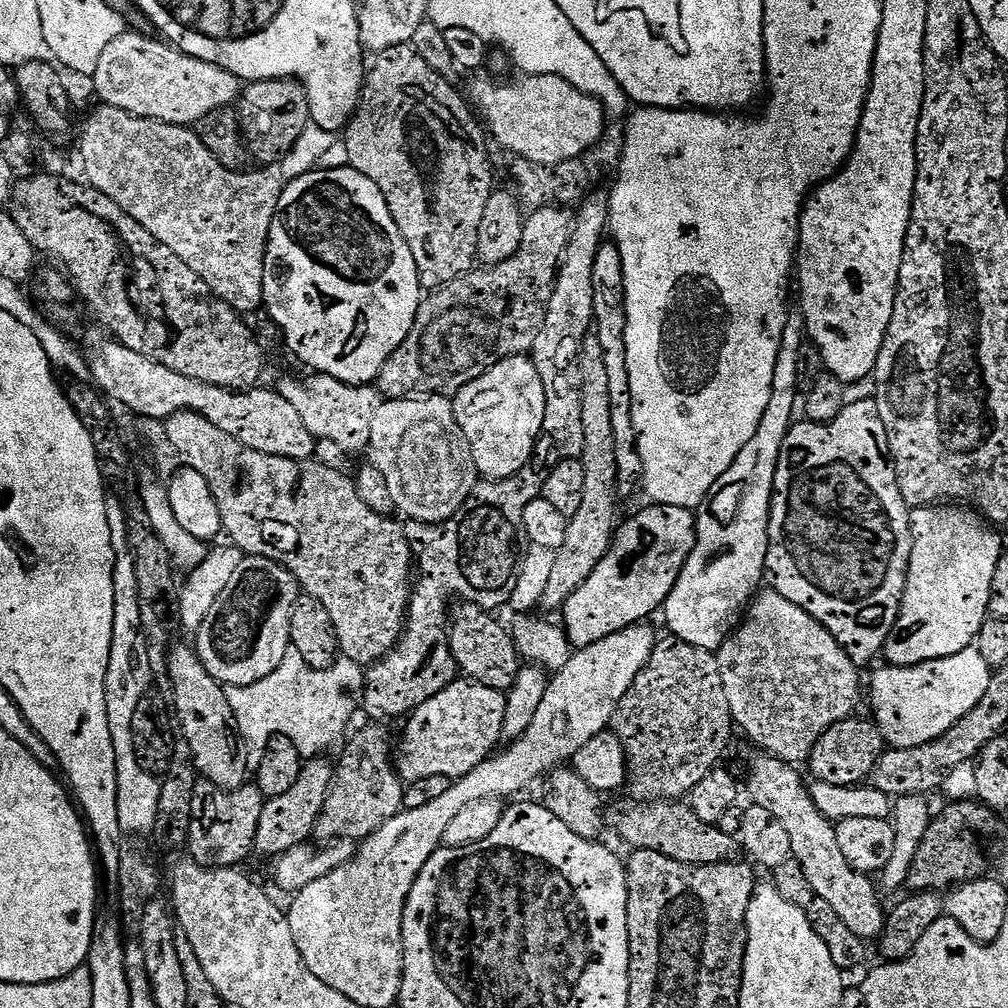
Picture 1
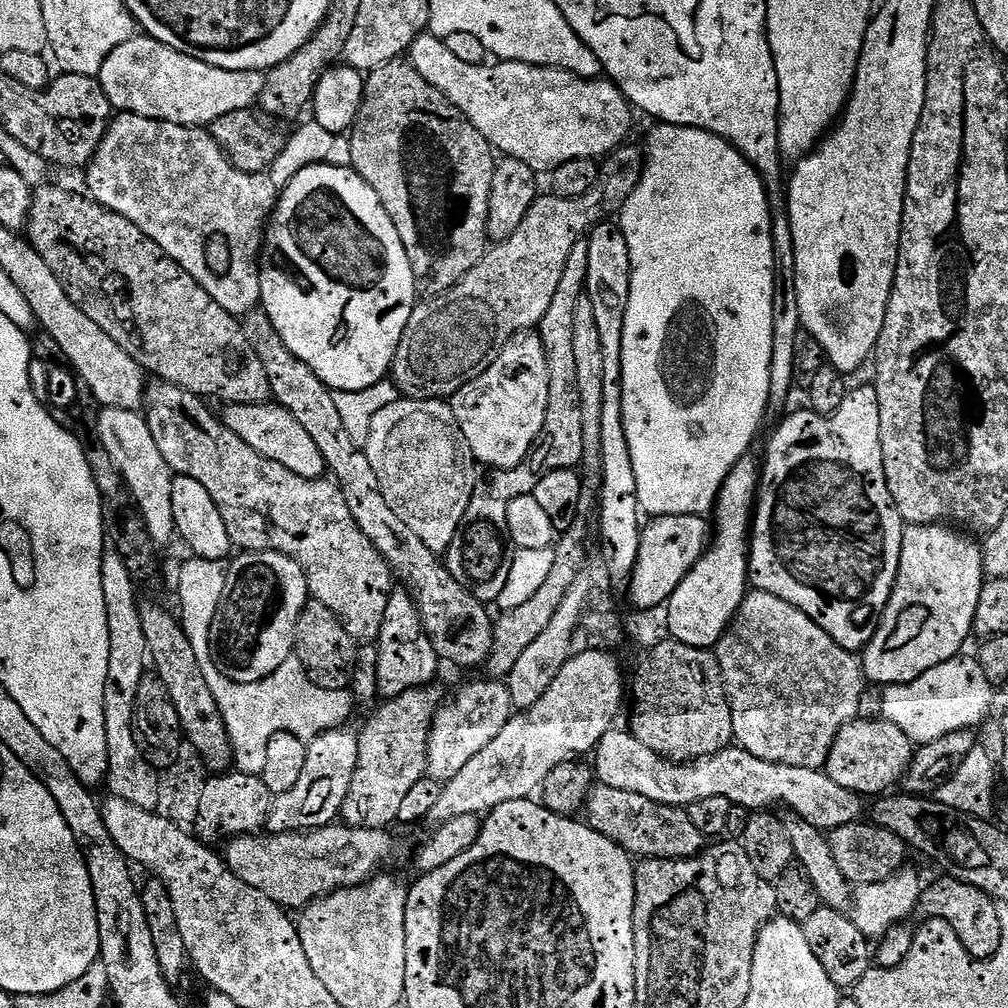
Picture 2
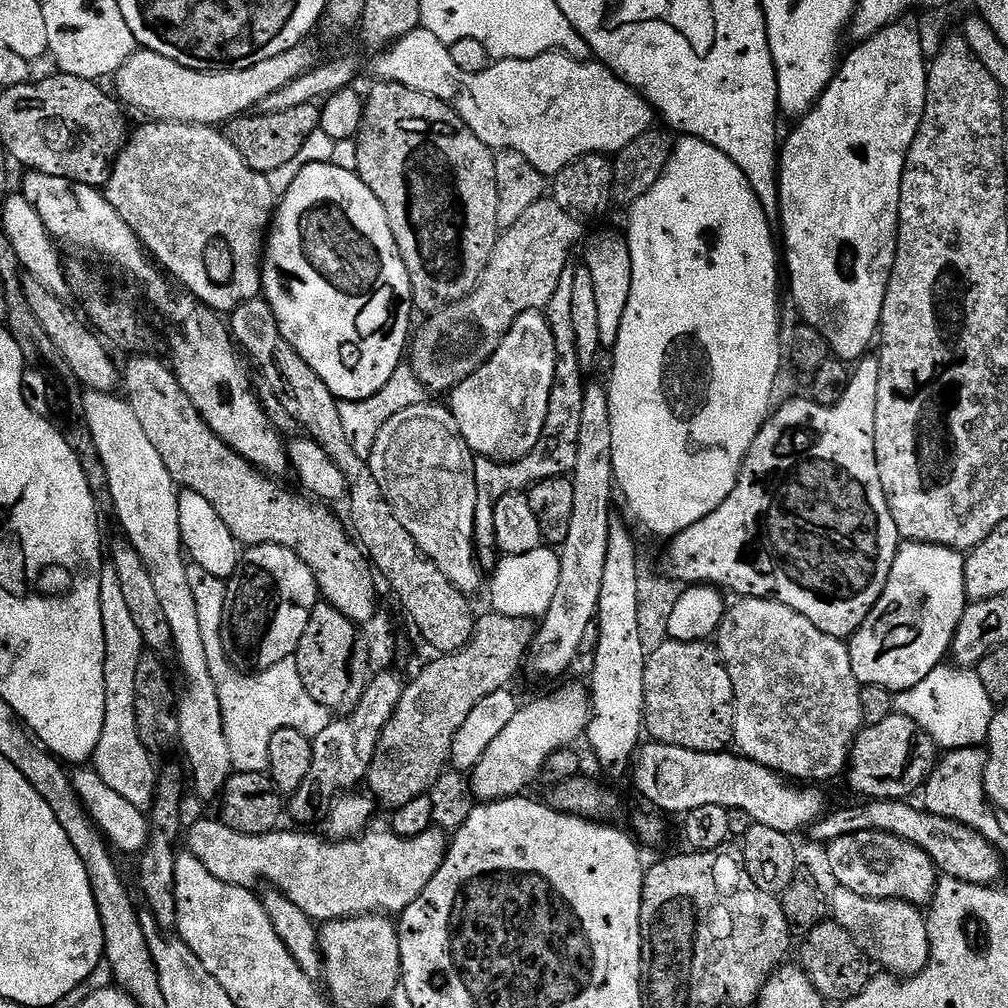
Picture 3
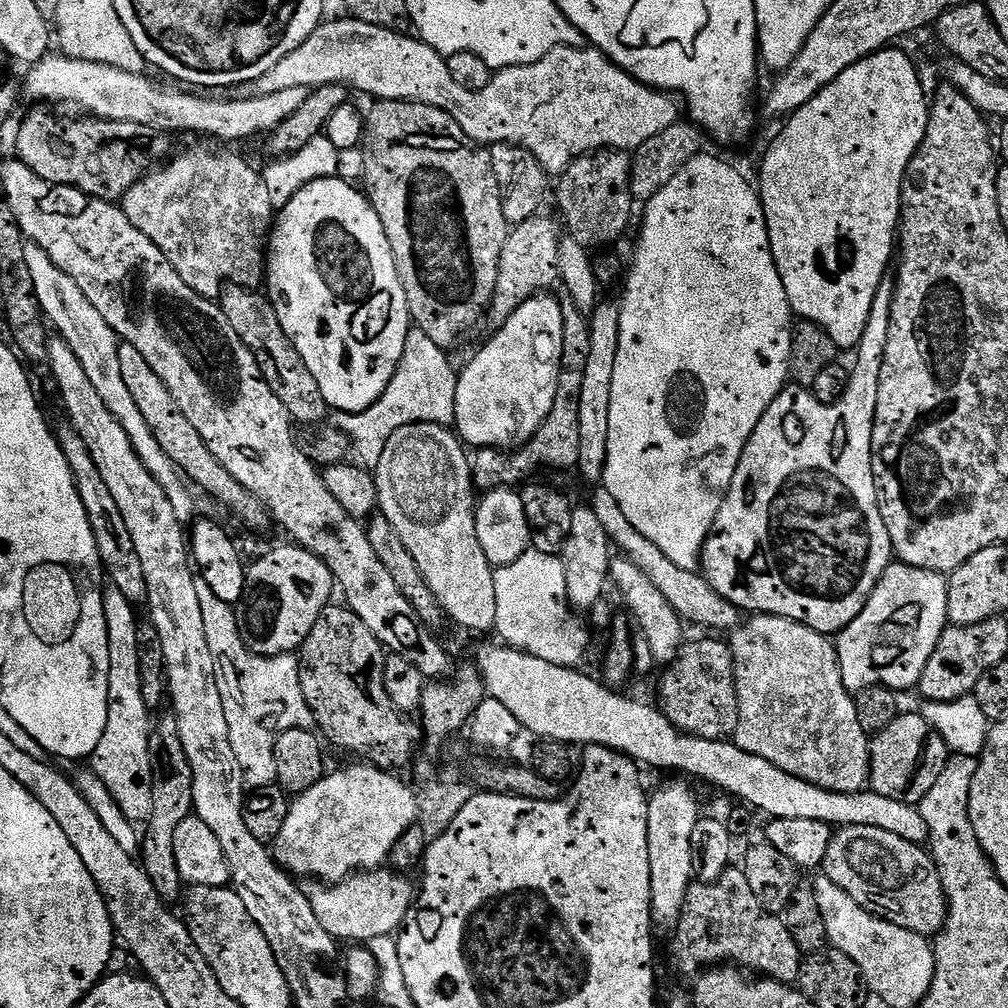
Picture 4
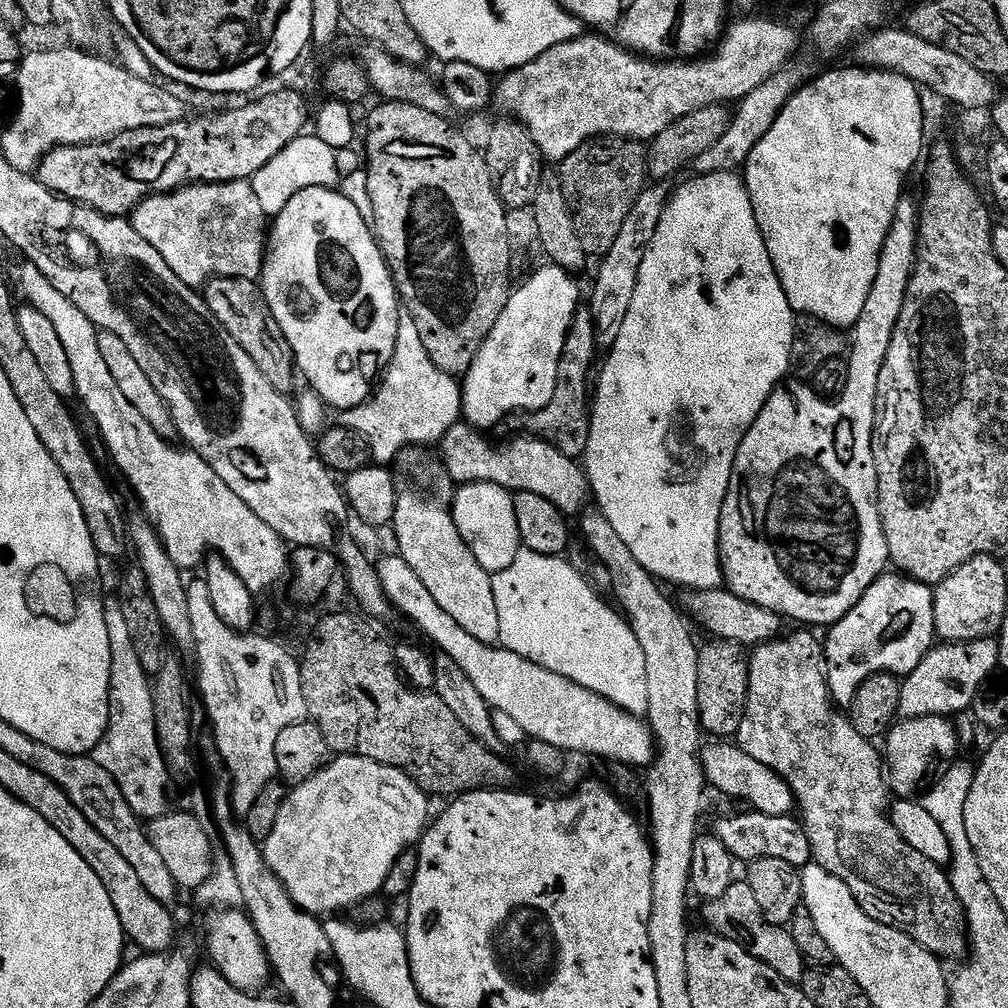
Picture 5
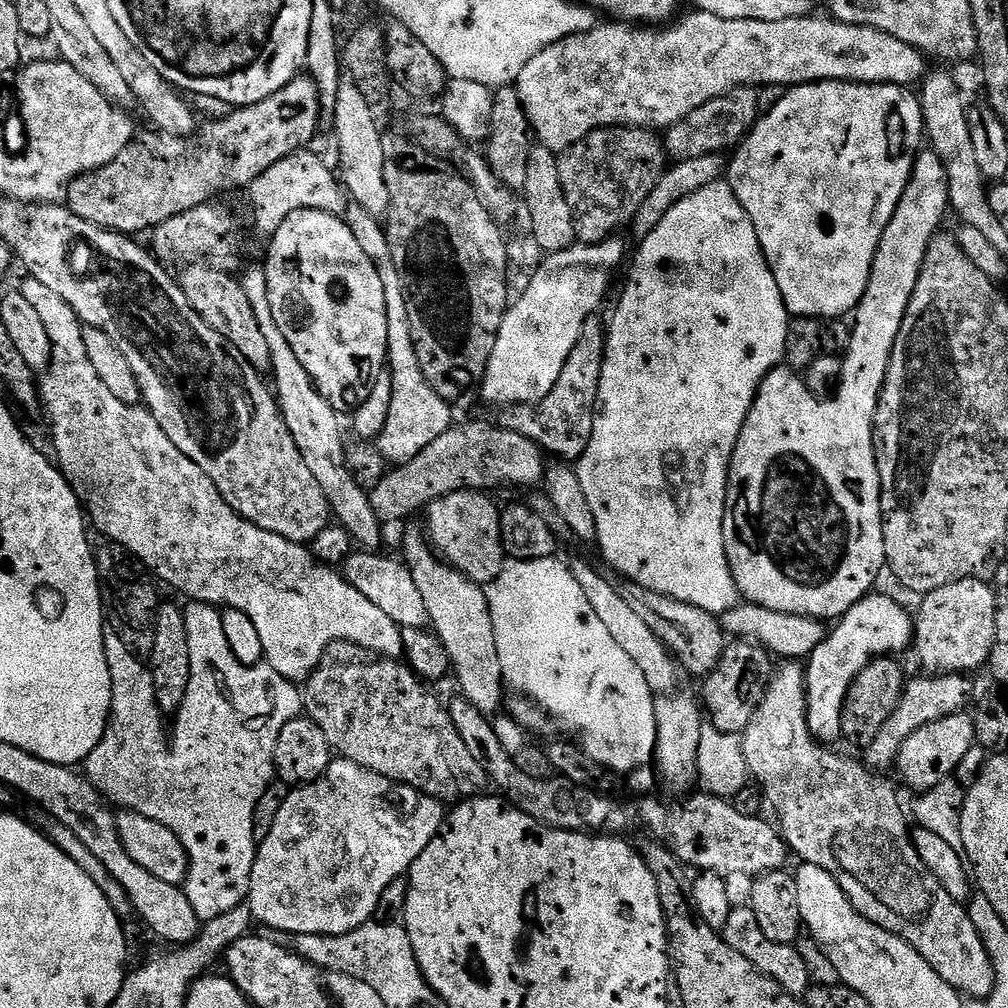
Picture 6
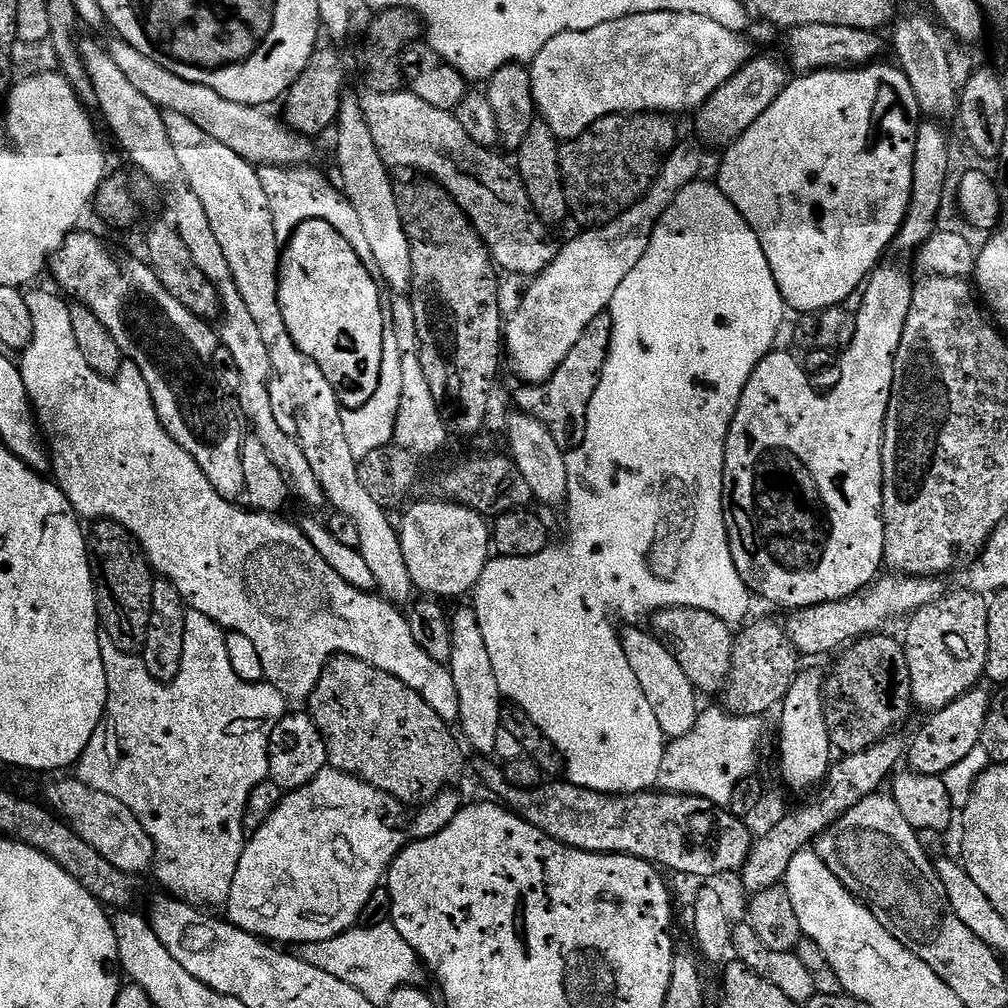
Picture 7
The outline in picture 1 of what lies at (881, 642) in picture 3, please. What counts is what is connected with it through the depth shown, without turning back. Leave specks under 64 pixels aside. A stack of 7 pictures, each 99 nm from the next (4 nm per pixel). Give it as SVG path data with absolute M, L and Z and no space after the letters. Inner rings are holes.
M929 506L913 508L910 512L912 527L912 553L908 567L908 581L902 598L894 630L884 643L883 659L893 668L912 668L927 660L950 658L962 650L973 647L976 635L982 630L990 613L990 582L1002 558L1000 536L991 523L968 506Z

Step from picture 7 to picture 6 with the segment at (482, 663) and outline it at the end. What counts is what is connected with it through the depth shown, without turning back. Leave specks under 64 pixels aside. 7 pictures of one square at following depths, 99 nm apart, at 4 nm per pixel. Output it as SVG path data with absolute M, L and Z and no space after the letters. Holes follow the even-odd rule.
M416 532L407 534L404 540L404 562L411 570L411 578L417 589L421 591L432 630L443 642L450 658L461 695L485 716L493 715L501 709L504 679L501 663L498 662L487 591L463 572L444 563L435 554L429 541L421 536Z

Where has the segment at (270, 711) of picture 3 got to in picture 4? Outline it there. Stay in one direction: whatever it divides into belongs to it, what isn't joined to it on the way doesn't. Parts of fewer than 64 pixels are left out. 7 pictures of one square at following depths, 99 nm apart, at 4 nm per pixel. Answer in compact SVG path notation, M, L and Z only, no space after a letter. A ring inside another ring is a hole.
M201 574L196 576L196 590L198 606L202 608L206 643L216 663L216 681L222 696L222 710L226 712L226 726L230 728L234 758L238 758L240 771L249 781L267 781L276 774L276 733L285 728L312 728L314 724L312 711L302 694L300 661L292 654L260 656L245 648L238 630L235 607L218 598Z

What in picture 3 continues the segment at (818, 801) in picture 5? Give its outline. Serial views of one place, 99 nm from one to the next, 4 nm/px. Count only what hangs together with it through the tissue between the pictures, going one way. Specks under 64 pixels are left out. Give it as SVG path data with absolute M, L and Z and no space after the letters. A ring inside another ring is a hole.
M756 596L741 597L736 604L729 605L724 613L716 635L716 647L730 674L731 685L734 686L734 734L732 735L735 747L741 755L747 756L749 760L766 766L772 772L779 772L785 778L796 778L792 776L840 776L845 775L848 766L848 755L852 753L852 744L856 741L856 735L864 724L862 718L862 706L860 705L861 685L854 678L853 662L847 643L837 636L828 635L818 630L808 618L791 610L784 603L773 599L758 599ZM864 831L836 839L827 847L828 868L839 887L875 900L905 900L928 906L938 879L938 869L920 847L897 836Z

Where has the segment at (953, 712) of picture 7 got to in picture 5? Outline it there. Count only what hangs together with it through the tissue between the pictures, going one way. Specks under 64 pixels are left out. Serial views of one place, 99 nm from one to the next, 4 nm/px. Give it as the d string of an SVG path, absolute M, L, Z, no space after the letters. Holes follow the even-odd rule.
M923 716L913 720L901 719L888 729L883 741L884 748L882 744L882 760L886 765L886 779L893 797L913 799L923 793L957 759L958 728L952 723L951 719L942 716Z

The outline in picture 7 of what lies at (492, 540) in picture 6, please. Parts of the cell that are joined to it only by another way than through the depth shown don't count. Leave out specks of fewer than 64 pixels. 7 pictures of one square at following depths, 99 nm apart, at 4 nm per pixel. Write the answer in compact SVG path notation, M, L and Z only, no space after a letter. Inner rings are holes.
M431 498L432 500L424 500L421 504L416 504L412 509L409 510L408 513L404 516L404 521L399 521L398 531L400 533L400 541L402 542L402 554L406 558L406 570L410 574L410 578L412 579L413 585L417 589L420 588L424 592L429 592L427 594L432 598L442 598L440 596L464 596L473 591L475 589L476 583L478 582L478 578L482 578L482 570L486 565L488 565L490 559L490 553L488 553L488 548L490 552L490 524L485 517L481 516L479 512L475 512L474 510L470 510L466 506L462 506L461 504L449 504L447 500L441 500L439 498Z

